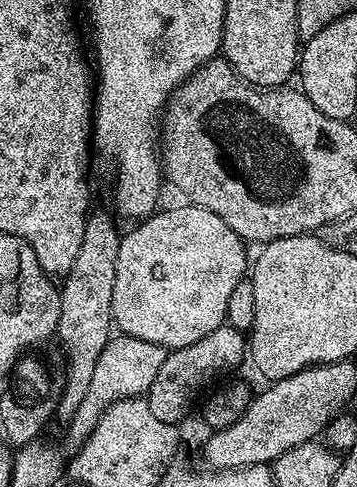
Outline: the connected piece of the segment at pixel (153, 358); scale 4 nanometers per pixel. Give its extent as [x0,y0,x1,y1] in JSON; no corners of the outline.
[67,333,169,445]

